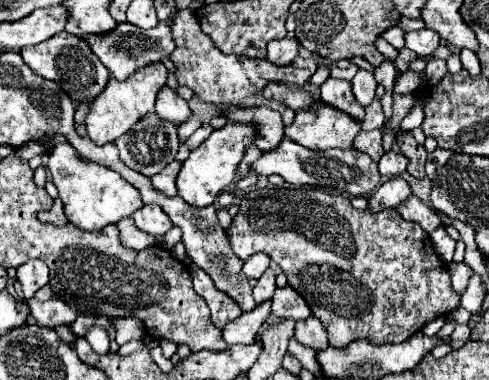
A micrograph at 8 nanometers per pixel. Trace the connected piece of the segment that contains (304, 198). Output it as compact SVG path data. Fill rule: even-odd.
M264 187L244 195L228 237L240 259L264 251L280 265L290 285L324 323L330 345L336 349L358 339L370 339L370 343L402 343L416 331L422 331L428 321L452 313L460 305L460 293L452 291L448 265L434 251L430 235L418 223L402 219L396 209L378 213L368 209L360 211L352 207L348 197L328 193L320 187Z

